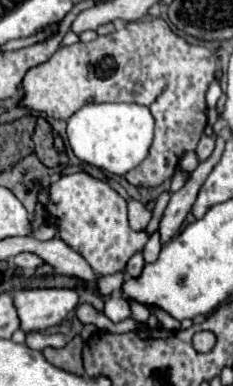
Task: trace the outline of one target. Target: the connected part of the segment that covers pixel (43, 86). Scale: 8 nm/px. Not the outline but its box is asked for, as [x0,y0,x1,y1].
[20,17,214,187]

